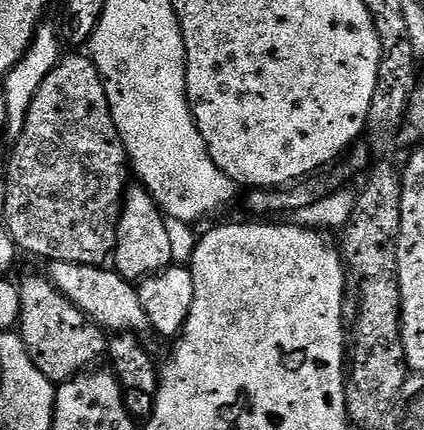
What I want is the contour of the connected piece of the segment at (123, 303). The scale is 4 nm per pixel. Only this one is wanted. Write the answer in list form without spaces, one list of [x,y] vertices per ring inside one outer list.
[[[53,261],[50,280],[64,292],[91,321],[105,331],[141,331],[149,328],[148,316],[142,309],[137,286],[120,276],[112,267],[75,265],[65,261]]]

